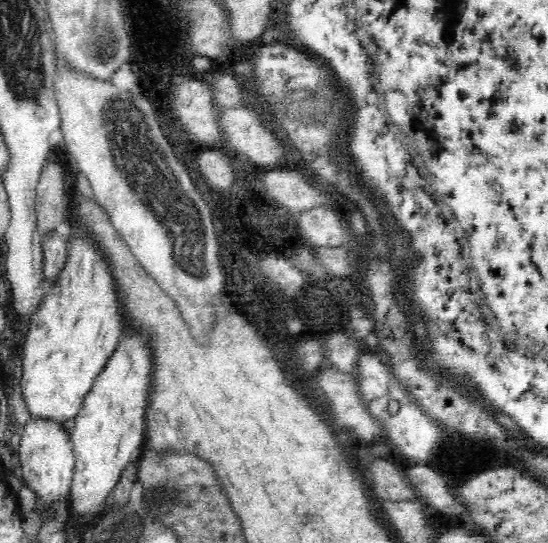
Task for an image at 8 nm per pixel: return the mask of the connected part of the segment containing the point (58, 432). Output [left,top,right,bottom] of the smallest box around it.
[19,415,75,508]

